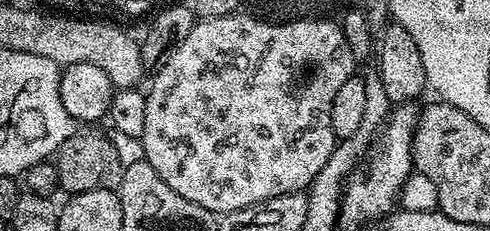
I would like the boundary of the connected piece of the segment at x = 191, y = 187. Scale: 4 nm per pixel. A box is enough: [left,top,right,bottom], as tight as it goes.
[139,16,357,215]

